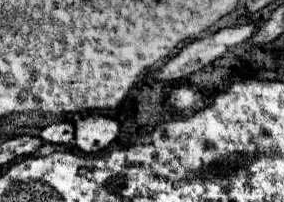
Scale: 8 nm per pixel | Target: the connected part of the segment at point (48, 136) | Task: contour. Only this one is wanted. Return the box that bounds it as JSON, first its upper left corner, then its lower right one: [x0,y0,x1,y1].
[40,122,74,144]

